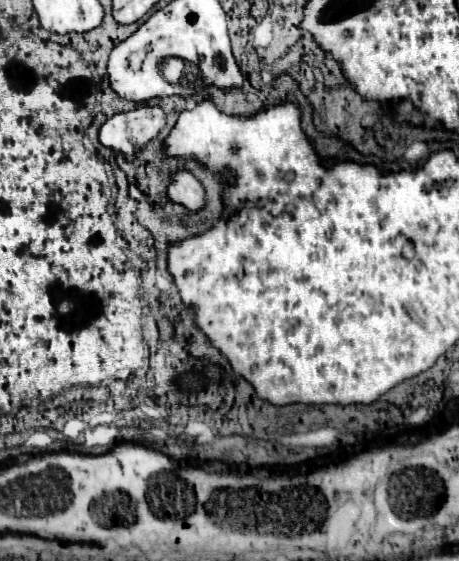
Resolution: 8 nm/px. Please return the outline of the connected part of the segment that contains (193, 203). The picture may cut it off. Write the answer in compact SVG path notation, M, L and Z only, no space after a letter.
M176 170L170 176L166 196L170 202L184 206L188 212L198 212L206 204L206 192L202 182L188 170Z

